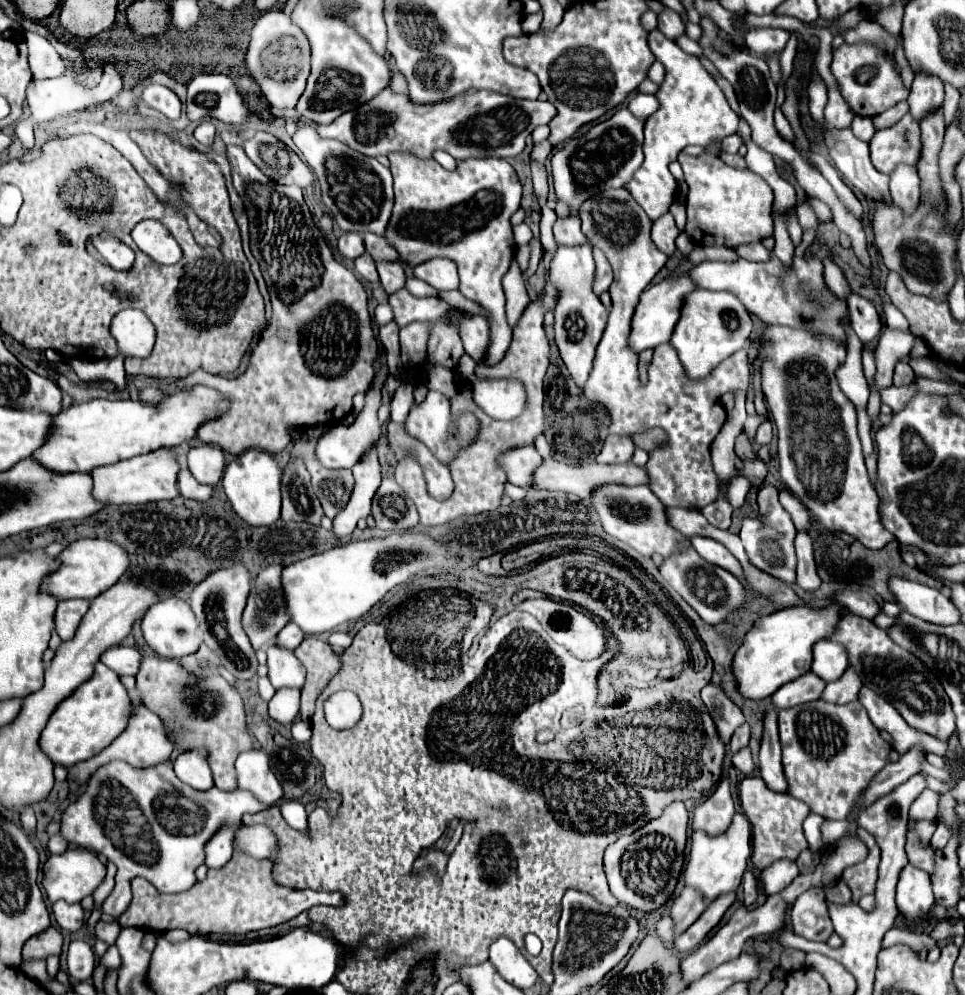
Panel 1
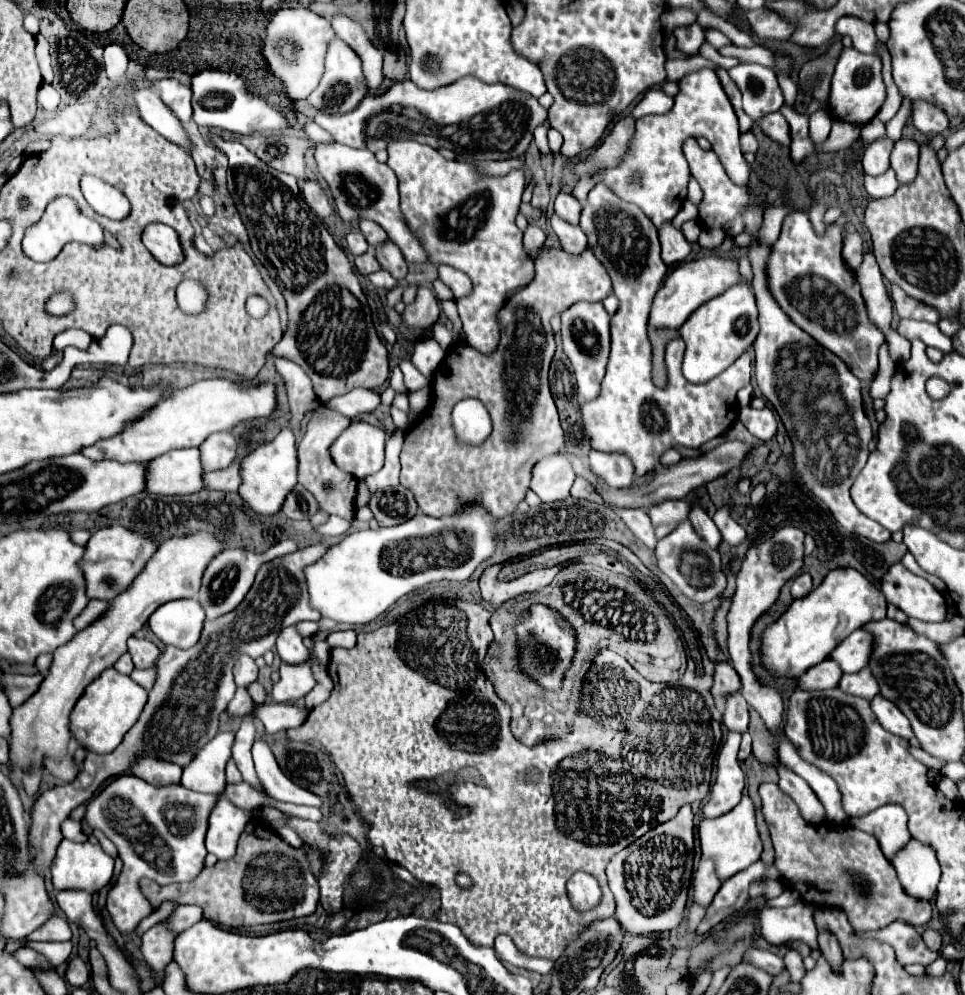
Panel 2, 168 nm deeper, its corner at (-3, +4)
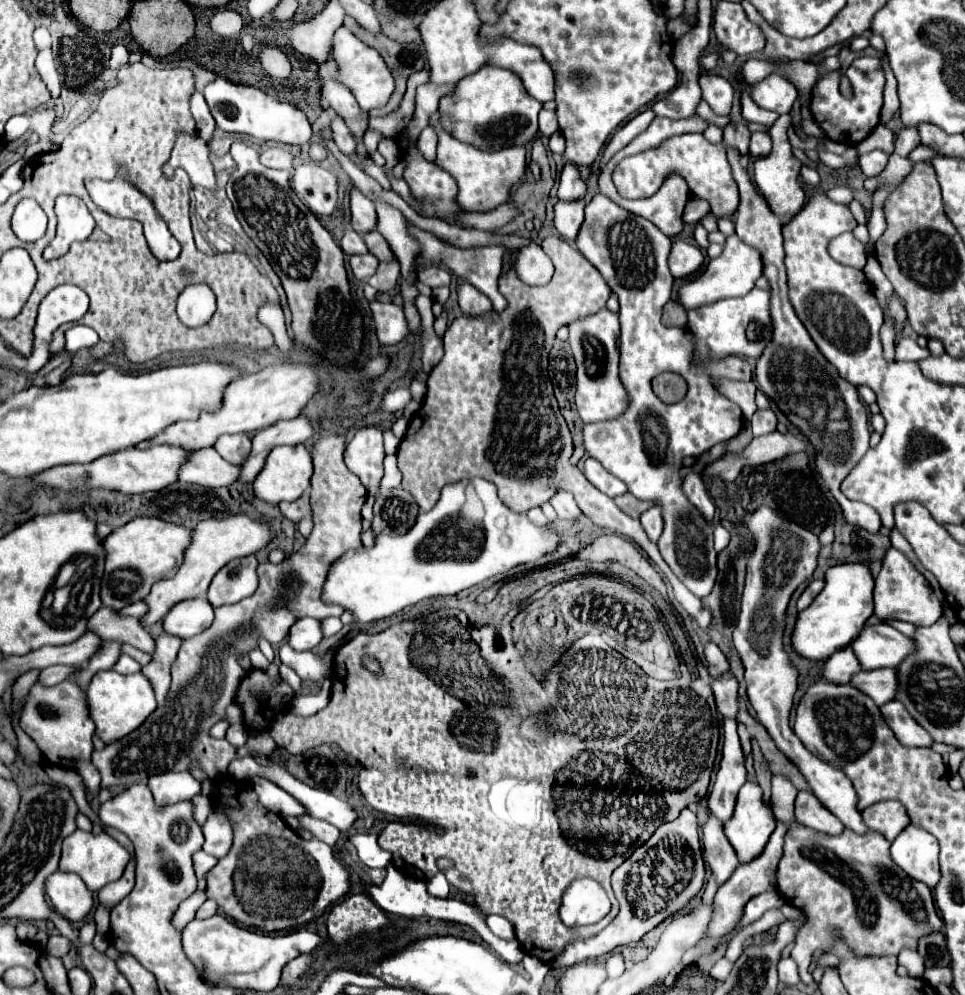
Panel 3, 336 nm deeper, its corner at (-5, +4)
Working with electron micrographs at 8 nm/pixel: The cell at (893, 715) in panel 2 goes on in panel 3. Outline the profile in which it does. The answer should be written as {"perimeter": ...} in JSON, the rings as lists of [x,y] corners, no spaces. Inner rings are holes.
{"perimeter":[[[891,699],[885,705],[881,705],[881,713],[883,713],[883,719],[887,721],[887,725],[893,729],[895,737],[903,745],[929,747],[933,743],[933,739],[927,735],[927,731],[923,731],[923,727],[919,727],[919,723],[915,723],[915,719],[911,719],[911,715],[903,707],[903,703]]]}

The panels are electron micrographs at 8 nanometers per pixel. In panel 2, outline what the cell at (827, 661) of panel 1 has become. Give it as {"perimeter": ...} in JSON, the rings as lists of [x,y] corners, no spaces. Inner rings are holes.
{"perimeter":[[[861,627],[849,635],[849,639],[841,641],[835,651],[831,653],[831,659],[835,659],[843,673],[857,673],[869,663],[869,655],[873,651],[873,635]]]}

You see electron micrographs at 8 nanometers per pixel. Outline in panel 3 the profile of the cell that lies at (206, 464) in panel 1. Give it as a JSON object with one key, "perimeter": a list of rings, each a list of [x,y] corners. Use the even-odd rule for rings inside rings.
{"perimeter":[[[237,433],[237,435],[221,435],[215,441],[215,451],[229,463],[239,465],[251,451],[251,439],[245,433]]]}

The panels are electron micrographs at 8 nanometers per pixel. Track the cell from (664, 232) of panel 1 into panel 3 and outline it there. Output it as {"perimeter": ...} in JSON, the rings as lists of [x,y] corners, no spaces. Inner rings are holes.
{"perimeter":[[[673,239],[671,253],[669,253],[669,269],[673,277],[687,277],[695,273],[703,263],[703,253],[697,245],[685,239]]]}

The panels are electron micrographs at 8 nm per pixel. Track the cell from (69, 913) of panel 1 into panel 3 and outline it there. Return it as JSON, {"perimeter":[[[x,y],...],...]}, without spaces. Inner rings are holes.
{"perimeter":[[[57,871],[47,879],[47,895],[65,919],[81,921],[93,909],[93,893],[79,875]]]}

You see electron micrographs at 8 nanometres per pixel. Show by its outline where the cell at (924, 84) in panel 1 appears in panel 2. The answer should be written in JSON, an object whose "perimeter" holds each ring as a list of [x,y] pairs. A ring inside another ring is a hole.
{"perimeter":[[[915,101],[913,103],[913,125],[927,137],[935,137],[941,135],[949,129],[949,119],[945,117],[945,113],[927,103],[927,101]]]}

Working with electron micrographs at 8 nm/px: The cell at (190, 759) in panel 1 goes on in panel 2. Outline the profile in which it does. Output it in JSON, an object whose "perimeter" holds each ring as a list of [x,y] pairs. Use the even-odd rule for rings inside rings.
{"perimeter":[[[231,731],[217,733],[217,737],[195,755],[189,767],[183,769],[181,785],[201,793],[221,793],[225,789],[225,765],[231,759],[233,735]]]}

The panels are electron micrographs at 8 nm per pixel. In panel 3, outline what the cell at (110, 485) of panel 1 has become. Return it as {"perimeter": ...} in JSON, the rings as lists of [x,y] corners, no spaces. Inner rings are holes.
{"perimeter":[[[213,447],[197,449],[187,455],[187,461],[179,467],[181,483],[195,483],[201,487],[227,487],[235,483],[239,467],[227,463]]]}

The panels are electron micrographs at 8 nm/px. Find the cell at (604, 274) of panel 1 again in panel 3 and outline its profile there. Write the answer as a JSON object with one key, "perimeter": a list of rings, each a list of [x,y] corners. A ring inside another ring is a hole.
{"perimeter":[[[547,237],[543,239],[543,249],[555,265],[555,275],[547,285],[529,287],[523,281],[519,281],[513,271],[507,271],[499,279],[499,287],[507,287],[505,311],[501,313],[489,311],[481,317],[463,315],[463,317],[457,317],[447,327],[447,333],[443,337],[445,355],[439,361],[439,365],[431,371],[429,381],[427,381],[425,401],[421,403],[421,409],[417,411],[417,415],[413,415],[397,451],[399,469],[403,473],[401,485],[405,491],[409,491],[415,497],[421,511],[433,509],[435,503],[439,501],[441,487],[445,483],[459,481],[459,479],[481,477],[495,483],[495,487],[499,489],[499,499],[515,513],[525,513],[531,507],[539,507],[541,503],[549,501],[549,497],[559,487],[571,489],[573,495],[577,497],[577,505],[595,525],[613,529],[619,535],[627,535],[637,545],[643,547],[643,551],[669,577],[677,601],[691,613],[691,617],[699,623],[701,629],[707,629],[707,625],[711,623],[711,611],[703,605],[699,597],[691,595],[691,591],[687,591],[687,587],[683,587],[679,579],[675,579],[675,575],[671,573],[671,569],[659,555],[657,545],[651,539],[647,539],[647,533],[643,531],[639,519],[633,519],[627,513],[623,513],[611,497],[607,497],[603,491],[593,487],[585,479],[585,475],[577,467],[571,467],[569,463],[569,457],[573,453],[573,443],[571,443],[571,433],[567,429],[567,423],[563,415],[559,413],[553,387],[547,375],[549,351],[553,347],[557,329],[563,325],[569,325],[571,319],[579,319],[579,317],[601,311],[607,299],[611,297],[611,289],[607,281],[603,279],[603,275],[597,271],[597,267],[591,265],[589,259],[585,259],[567,241],[559,237]]]}

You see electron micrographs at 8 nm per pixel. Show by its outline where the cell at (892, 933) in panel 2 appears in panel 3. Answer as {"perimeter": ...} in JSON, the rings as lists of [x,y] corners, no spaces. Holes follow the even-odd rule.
{"perimeter":[[[903,949],[898,957],[898,964],[904,966],[911,977],[921,979],[923,977],[923,969],[925,969],[925,959],[919,955],[917,949]]]}

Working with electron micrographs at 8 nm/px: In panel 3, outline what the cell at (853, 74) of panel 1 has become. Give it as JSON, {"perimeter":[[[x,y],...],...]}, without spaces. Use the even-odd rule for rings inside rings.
{"perimeter":[[[877,57],[855,59],[847,69],[847,77],[849,77],[851,89],[853,89],[851,99],[841,95],[839,79],[829,79],[827,73],[823,77],[819,77],[819,83],[815,85],[815,91],[811,97],[811,111],[813,111],[813,119],[821,125],[821,129],[825,131],[825,135],[831,141],[841,141],[841,143],[853,145],[853,143],[863,141],[879,123],[879,113],[883,107],[885,77],[883,77],[883,69],[881,69],[881,63]]]}

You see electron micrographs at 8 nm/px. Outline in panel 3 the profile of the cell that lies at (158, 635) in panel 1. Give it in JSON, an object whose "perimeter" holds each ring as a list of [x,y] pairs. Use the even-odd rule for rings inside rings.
{"perimeter":[[[185,599],[171,607],[163,619],[163,629],[179,639],[191,639],[205,631],[215,619],[211,603],[207,599]]]}

